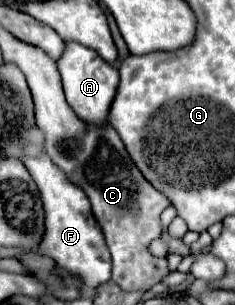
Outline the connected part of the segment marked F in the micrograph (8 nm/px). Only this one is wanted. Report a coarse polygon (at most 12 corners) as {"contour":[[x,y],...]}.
{"contour":[[45,152],[21,160],[45,208],[39,252],[91,288],[111,254],[85,192]]}

